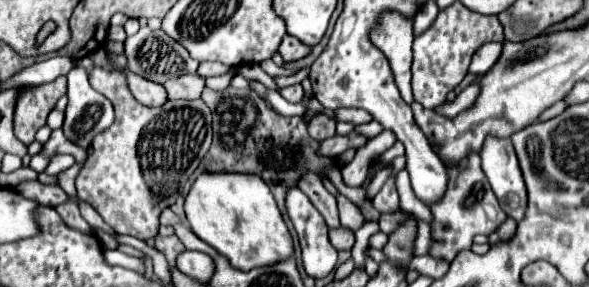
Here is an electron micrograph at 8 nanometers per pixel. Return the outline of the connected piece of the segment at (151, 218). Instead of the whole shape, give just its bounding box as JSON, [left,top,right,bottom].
[76,54,212,240]

